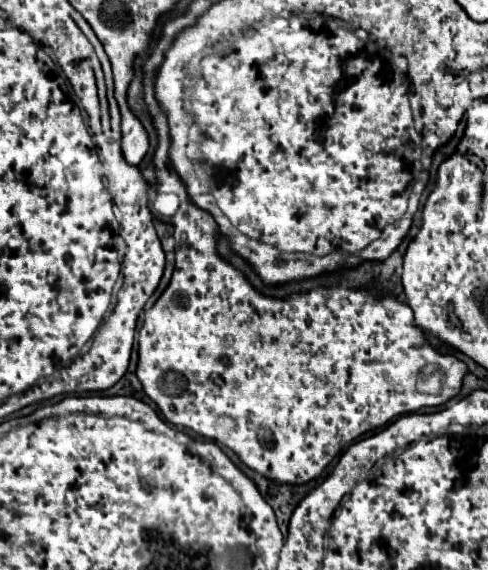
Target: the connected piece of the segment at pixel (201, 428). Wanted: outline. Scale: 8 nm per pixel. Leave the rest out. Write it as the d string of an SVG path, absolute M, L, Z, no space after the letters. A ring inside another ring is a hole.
M187 197L185 203L181 201L181 207L173 219L173 227L179 229L183 235L183 245L179 247L179 251L175 251L175 271L171 277L169 287L163 291L163 295L157 299L157 303L145 311L145 323L141 327L139 333L139 365L137 365L137 377L143 385L143 391L147 393L149 399L153 399L163 417L179 427L187 427L207 439L215 439L221 441L223 445L227 445L229 449L233 449L241 461L255 469L257 473L261 473L267 479L279 481L279 483L307 483L315 477L321 475L321 471L335 459L335 455L347 447L351 441L355 441L357 437L361 437L367 431L375 431L375 429L387 425L393 417L405 415L405 413L413 413L417 409L423 407L437 407L447 403L451 397L455 397L461 389L461 379L467 373L465 363L457 361L453 355L443 355L439 351L435 351L423 333L419 333L419 329L413 327L413 313L411 307L407 307L405 303L399 303L397 299L393 299L391 295L385 297L375 297L377 293L373 291L353 291L353 289L345 289L343 285L333 285L327 289L317 289L311 291L307 295L293 295L291 299L273 299L273 297L265 297L263 293L257 293L247 279L241 275L241 271L233 269L229 263L221 261L221 257L215 253L215 243L217 243L217 223L213 221L213 217L195 207ZM427 365L437 367L437 371L441 373L439 379L439 387L437 391L425 391L419 389L419 377L423 373L423 369ZM211 375L219 375L221 385L217 385L213 381Z

